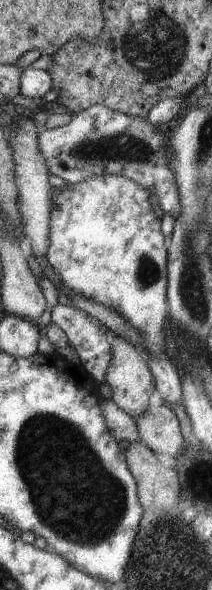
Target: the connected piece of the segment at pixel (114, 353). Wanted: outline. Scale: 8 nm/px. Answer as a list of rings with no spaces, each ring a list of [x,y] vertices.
[[[105,329],[105,333],[109,333],[111,336],[110,357],[101,383],[109,388],[110,399],[127,415],[134,418],[135,415],[141,414],[148,407],[147,398],[153,392],[152,372],[149,372],[148,364],[143,362],[141,354],[131,346],[130,342],[125,342],[123,337],[115,336],[109,330]]]

